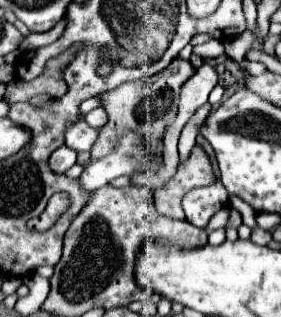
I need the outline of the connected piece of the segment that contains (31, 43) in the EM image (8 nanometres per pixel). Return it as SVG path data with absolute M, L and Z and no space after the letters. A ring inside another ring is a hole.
M62 19L56 27L52 27L52 31L46 31L46 33L30 33L30 35L28 35L28 37L24 37L24 41L20 43L20 51L38 49L38 47L42 47L42 45L54 43L54 41L62 35L64 25L66 25L66 19Z

